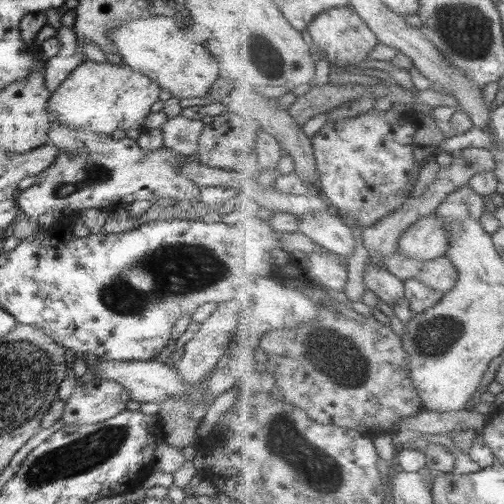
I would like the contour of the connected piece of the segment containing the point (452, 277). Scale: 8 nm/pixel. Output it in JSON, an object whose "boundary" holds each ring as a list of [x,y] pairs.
{"boundary":[[[446,255],[425,261],[417,278],[444,294],[450,294],[457,287],[460,271],[450,255]]]}

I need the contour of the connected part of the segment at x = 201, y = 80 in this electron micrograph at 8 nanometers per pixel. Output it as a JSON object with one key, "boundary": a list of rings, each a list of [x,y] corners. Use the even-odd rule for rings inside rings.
{"boundary":[[[172,17],[117,20],[109,28],[109,35],[126,65],[166,88],[179,100],[207,96],[214,81],[222,75],[217,58],[203,44],[192,42]]]}

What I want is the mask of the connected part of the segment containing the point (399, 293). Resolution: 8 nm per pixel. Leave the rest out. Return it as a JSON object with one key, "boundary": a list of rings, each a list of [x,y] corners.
{"boundary":[[[369,260],[365,283],[384,303],[392,307],[398,305],[408,295],[407,280],[398,278],[396,274],[392,274],[384,266],[375,264],[373,260]]]}

